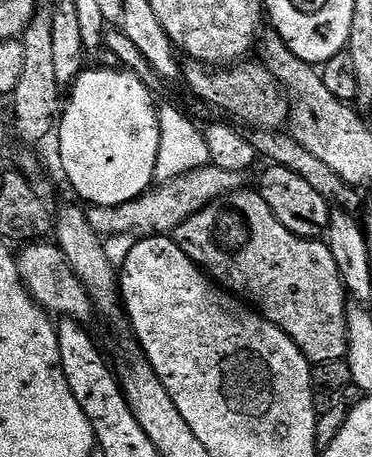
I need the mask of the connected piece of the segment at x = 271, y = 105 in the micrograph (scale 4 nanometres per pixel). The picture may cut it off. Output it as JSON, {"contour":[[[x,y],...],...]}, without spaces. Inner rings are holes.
{"contour":[[[246,59],[229,67],[211,67],[201,61],[190,61],[184,69],[184,81],[202,101],[207,101],[214,109],[251,125],[251,130],[277,130],[287,124],[290,105],[282,92],[281,85],[274,80],[266,66],[254,59]]]}

